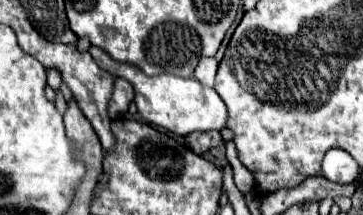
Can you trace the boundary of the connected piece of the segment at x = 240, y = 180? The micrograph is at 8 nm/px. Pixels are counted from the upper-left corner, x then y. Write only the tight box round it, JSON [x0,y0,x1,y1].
[226,141,254,193]

